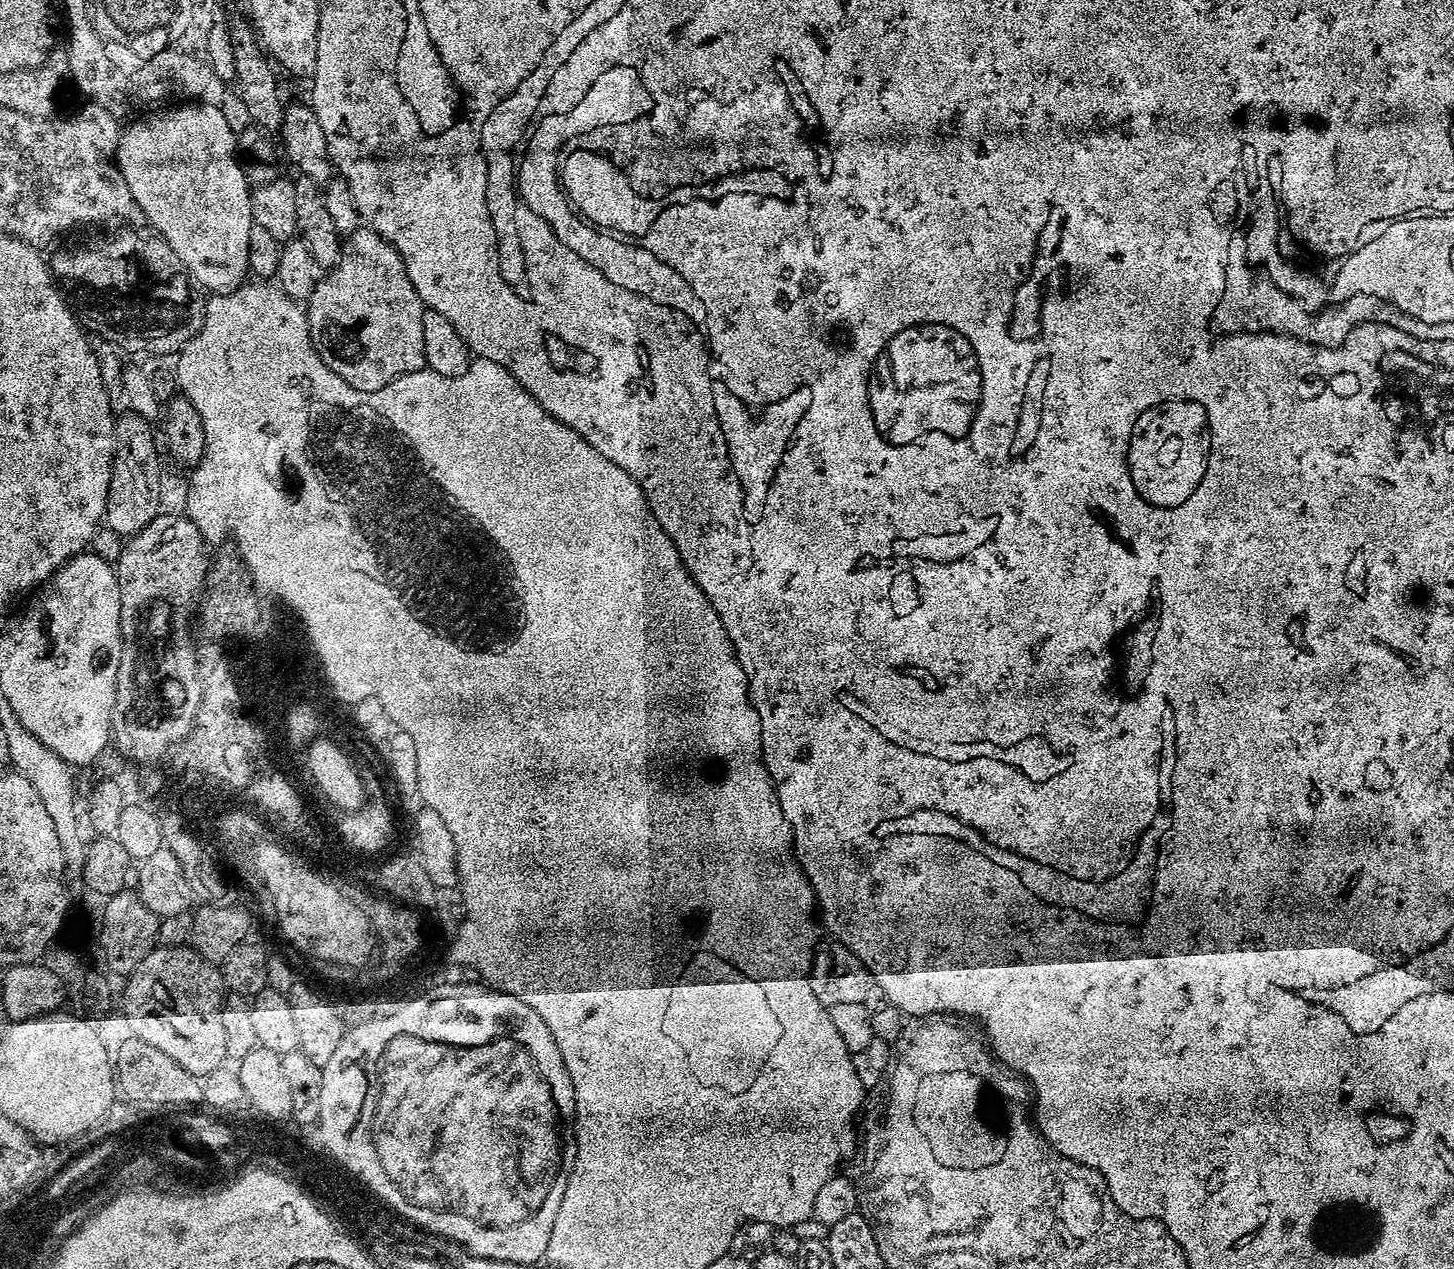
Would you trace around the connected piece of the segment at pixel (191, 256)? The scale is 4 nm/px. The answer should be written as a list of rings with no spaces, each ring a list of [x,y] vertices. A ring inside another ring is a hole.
[[[180,102],[136,118],[141,120],[133,119],[133,124],[129,128],[127,125],[120,133],[116,164],[122,178],[126,178],[126,186],[130,186],[130,194],[134,194],[134,202],[140,207],[143,219],[153,224],[149,225],[167,242],[172,255],[201,289],[209,288],[209,293],[219,294],[240,287],[250,272],[247,258],[253,224],[250,183],[240,169],[238,136],[226,124],[222,110],[215,103],[200,103],[204,102]]]

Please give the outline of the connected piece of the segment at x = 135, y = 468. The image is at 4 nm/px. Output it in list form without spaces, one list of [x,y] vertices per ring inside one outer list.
[[[124,410],[124,413],[119,413],[116,416],[116,449],[112,455],[112,473],[110,474],[110,488],[108,490],[108,501],[106,502],[106,510],[104,515],[106,517],[106,528],[112,532],[117,532],[118,535],[122,536],[121,538],[129,538],[135,535],[136,532],[142,530],[147,523],[150,523],[154,517],[157,516],[158,507],[156,503],[160,500],[160,456],[156,453],[156,438],[158,442],[158,436],[152,433],[152,428],[154,428],[153,421],[147,420],[146,417],[140,417],[139,414],[131,410]]]

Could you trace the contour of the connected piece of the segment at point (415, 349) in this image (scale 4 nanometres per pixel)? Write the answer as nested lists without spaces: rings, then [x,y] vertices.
[[[360,226],[355,232],[346,236],[340,246],[339,263],[327,275],[317,281],[307,298],[306,311],[308,313],[308,329],[310,330],[314,350],[322,358],[322,362],[326,362],[326,366],[330,366],[330,370],[334,370],[334,374],[338,374],[338,378],[342,378],[350,386],[354,386],[358,390],[363,392],[382,390],[382,386],[394,382],[400,376],[404,376],[408,372],[421,371],[425,367],[426,319],[424,320],[424,315],[426,315],[426,309],[424,304],[420,301],[418,290],[414,290],[414,282],[410,282],[404,259],[398,254],[398,250],[392,244],[386,243],[377,232],[372,231],[367,226]]]

